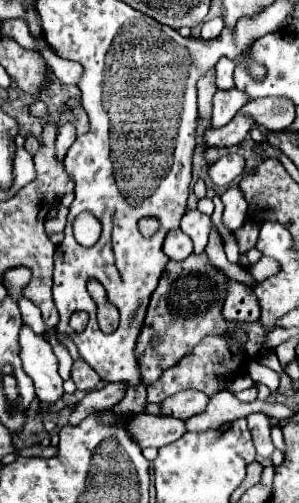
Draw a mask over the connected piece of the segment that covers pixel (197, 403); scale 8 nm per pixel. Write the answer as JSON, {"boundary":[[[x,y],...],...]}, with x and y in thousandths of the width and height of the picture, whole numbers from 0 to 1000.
{"boundary":[[[625,773],[625,777],[605,777],[605,781],[559,789],[538,801],[538,809],[545,809],[545,825],[625,833],[659,821],[679,821],[692,801],[699,801],[699,785],[679,785],[672,777],[652,777],[652,773]]]}

